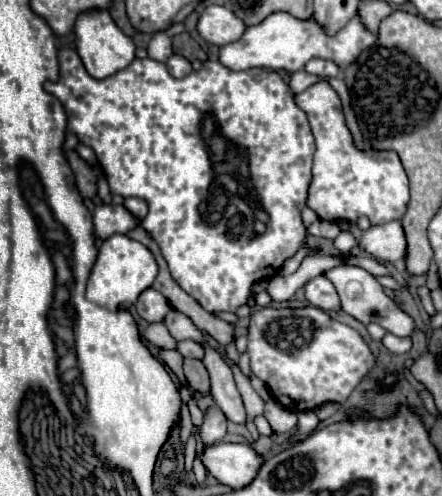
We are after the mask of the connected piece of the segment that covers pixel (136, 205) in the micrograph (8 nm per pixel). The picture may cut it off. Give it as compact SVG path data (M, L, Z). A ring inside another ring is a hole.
M127 198L125 200L125 208L139 220L143 220L143 216L147 216L147 202L139 200L139 198Z

